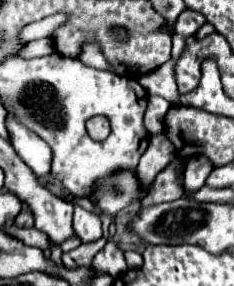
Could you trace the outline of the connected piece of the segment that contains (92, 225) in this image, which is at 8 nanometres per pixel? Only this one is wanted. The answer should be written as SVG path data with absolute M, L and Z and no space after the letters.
M74 204L74 230L82 242L92 242L102 236L100 218L94 212L88 212Z

